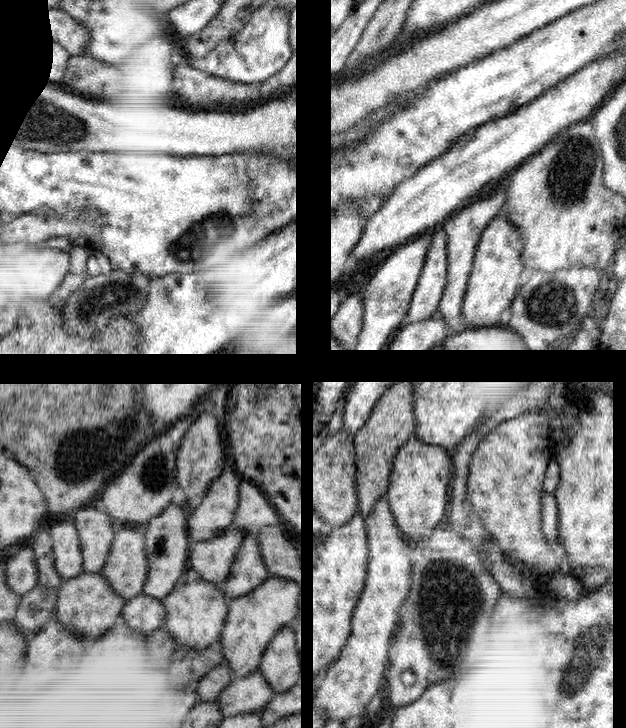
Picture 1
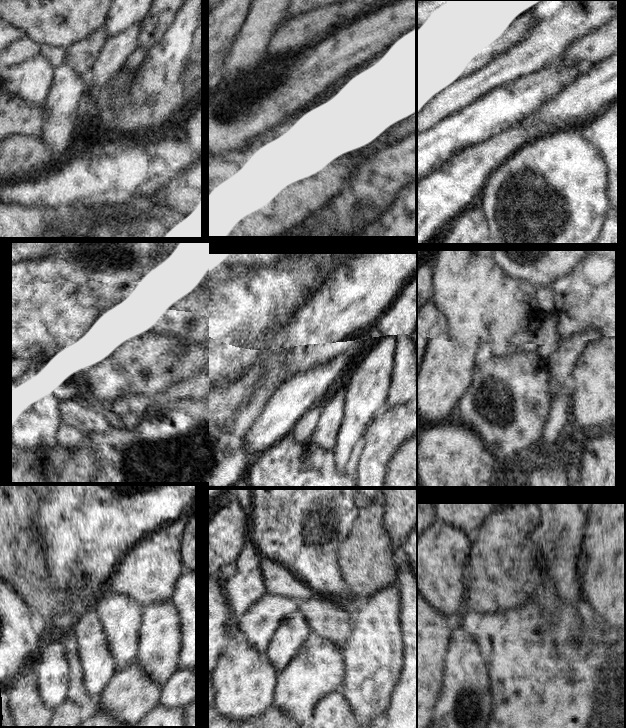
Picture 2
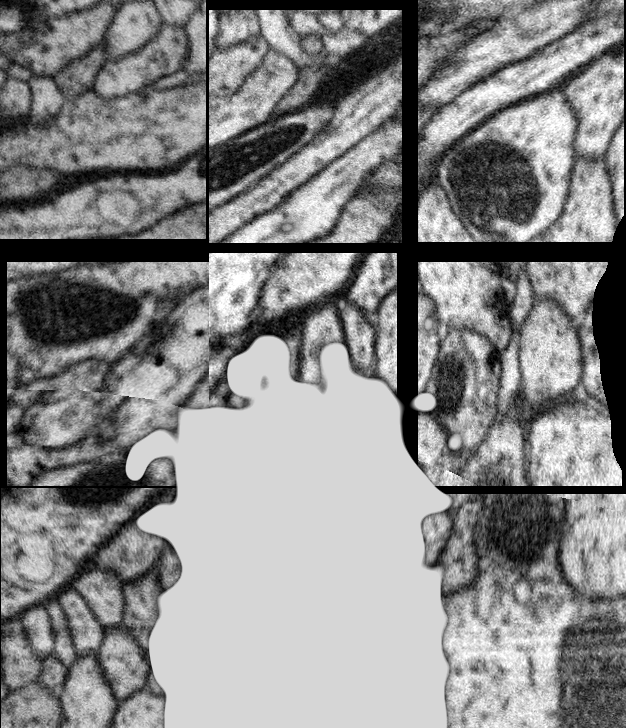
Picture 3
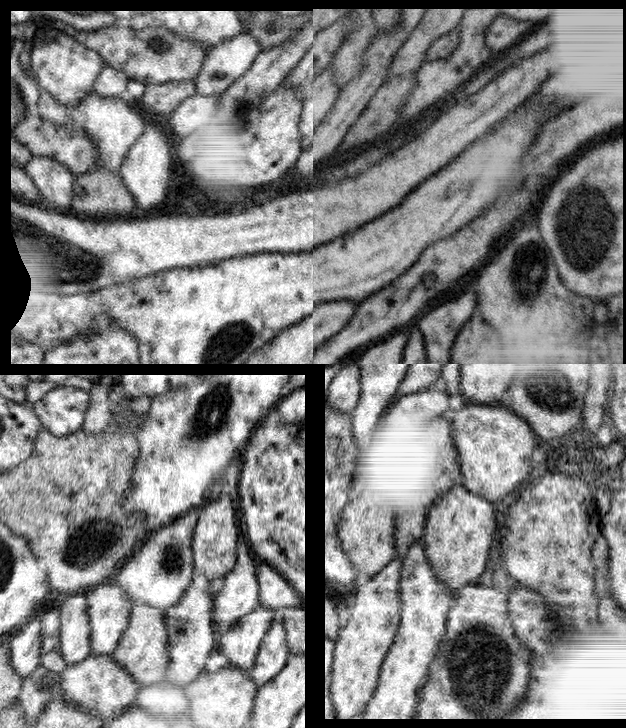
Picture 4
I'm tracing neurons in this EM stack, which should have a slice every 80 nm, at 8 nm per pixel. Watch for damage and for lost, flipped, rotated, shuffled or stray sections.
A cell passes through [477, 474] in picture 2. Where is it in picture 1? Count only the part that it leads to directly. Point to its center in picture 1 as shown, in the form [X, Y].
[449, 392]

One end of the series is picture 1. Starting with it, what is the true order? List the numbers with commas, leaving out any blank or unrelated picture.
1, 4, 2, 3

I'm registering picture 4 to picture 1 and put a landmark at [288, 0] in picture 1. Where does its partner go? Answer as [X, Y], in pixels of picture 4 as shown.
[287, 106]

